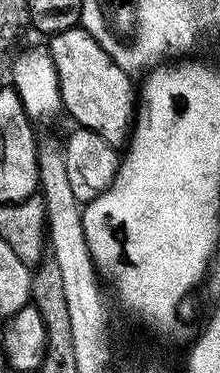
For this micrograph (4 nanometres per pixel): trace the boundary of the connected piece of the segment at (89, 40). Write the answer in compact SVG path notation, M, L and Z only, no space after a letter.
M76 26L49 38L48 48L58 71L60 102L81 129L102 135L106 143L120 147L127 142L138 113L138 93L132 89L133 78L90 35L83 27Z

